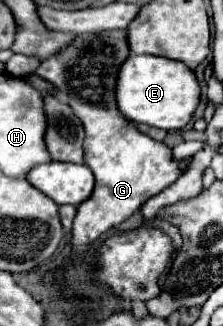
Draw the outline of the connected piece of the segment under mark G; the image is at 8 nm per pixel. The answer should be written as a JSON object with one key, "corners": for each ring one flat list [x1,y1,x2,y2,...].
{"corners":[[104,31,100,35,78,35,74,43,58,57,50,57,34,71,38,77,58,87,60,97,68,97,68,105,84,125,84,163,92,169,96,185,92,195,76,209,72,225,72,253,88,251,96,237,118,227,132,217,156,193,170,187,182,177,184,159,174,159,172,149,142,135,136,127,128,125,116,109,114,85,118,67,128,57,126,31]]}

